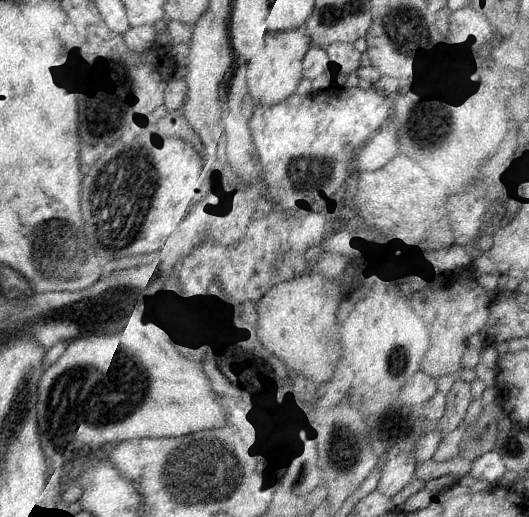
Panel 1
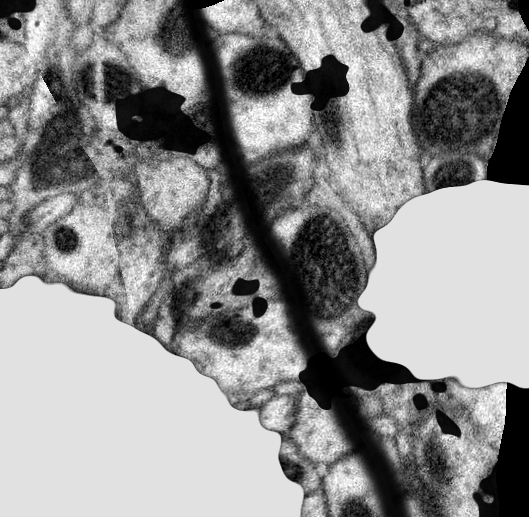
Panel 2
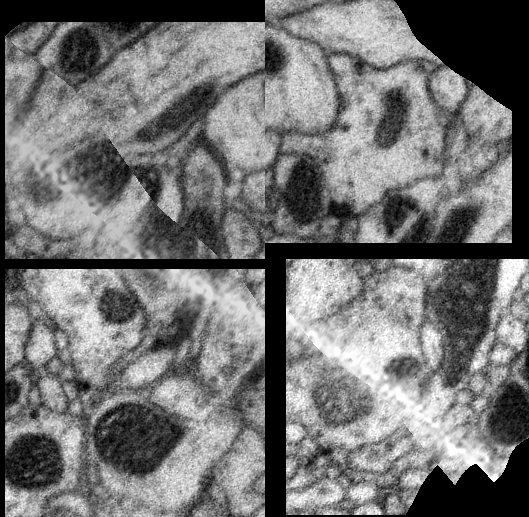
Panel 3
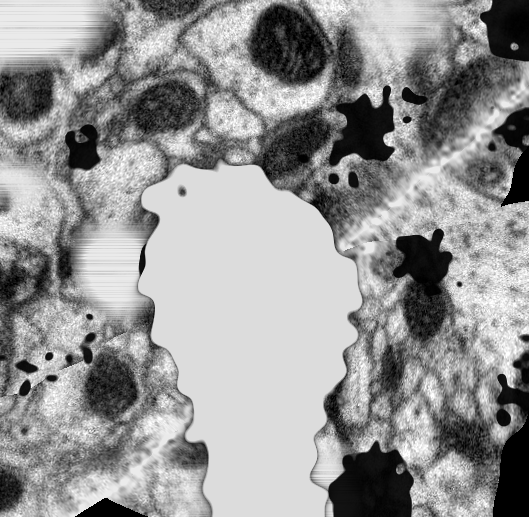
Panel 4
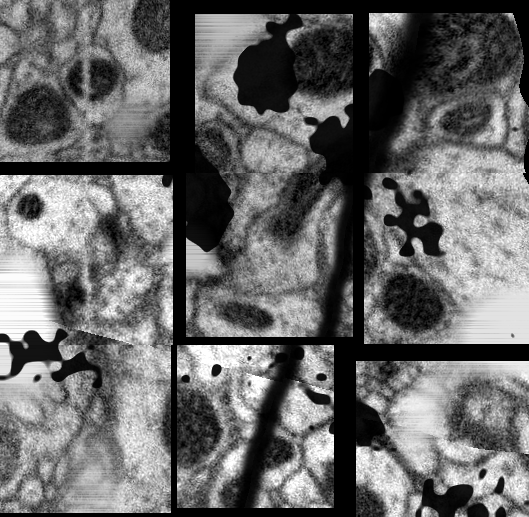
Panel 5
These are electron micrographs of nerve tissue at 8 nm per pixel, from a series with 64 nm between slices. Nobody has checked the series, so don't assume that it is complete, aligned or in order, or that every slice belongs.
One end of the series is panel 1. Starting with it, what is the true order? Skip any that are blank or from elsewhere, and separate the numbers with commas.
1, 4, 5, 2, 3

